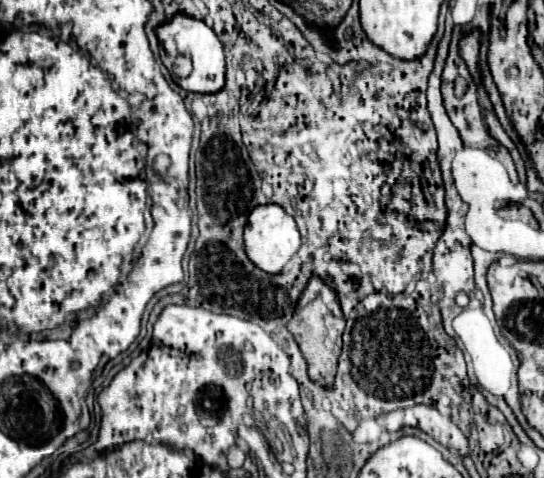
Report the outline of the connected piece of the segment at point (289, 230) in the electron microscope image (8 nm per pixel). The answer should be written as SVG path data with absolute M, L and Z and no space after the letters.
M266 204L266 206L256 206L250 212L248 224L244 228L244 242L246 242L248 258L260 270L264 270L268 274L280 274L282 268L288 264L288 260L300 248L300 232L296 228L294 218L288 216L278 204Z

